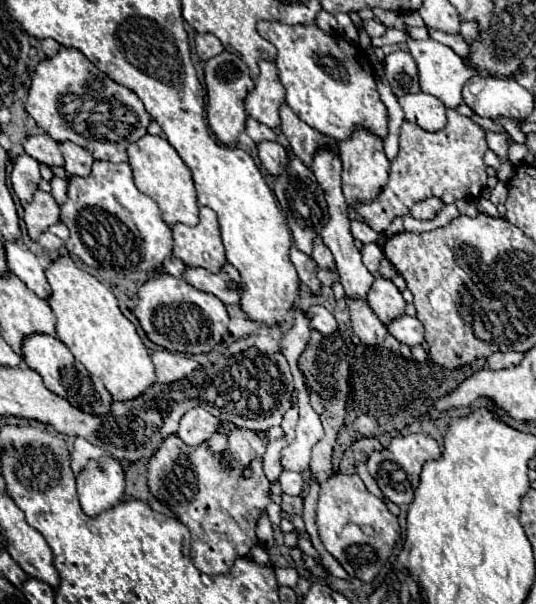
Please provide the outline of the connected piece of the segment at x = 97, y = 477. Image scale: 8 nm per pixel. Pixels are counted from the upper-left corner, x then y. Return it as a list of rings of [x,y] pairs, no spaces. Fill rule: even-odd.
[[[114,458],[90,460],[78,480],[78,498],[86,516],[94,518],[104,510],[116,506],[124,496],[124,470]]]

